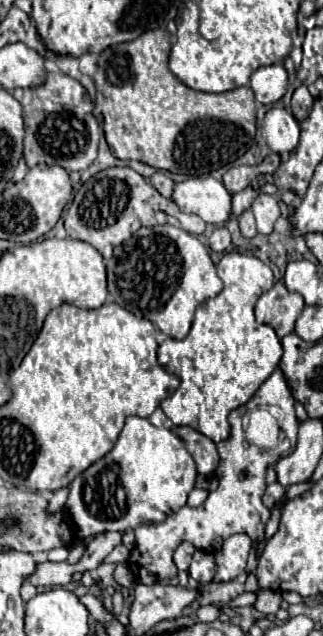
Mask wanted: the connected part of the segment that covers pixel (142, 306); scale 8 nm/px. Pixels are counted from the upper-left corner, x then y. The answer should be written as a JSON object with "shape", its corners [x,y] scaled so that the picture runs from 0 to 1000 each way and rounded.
{"shape":[[[517,352],[437,358],[387,384],[356,390],[356,403],[331,412],[331,447],[350,475],[418,497],[455,500],[505,525],[554,535],[579,528],[604,484],[690,453],[647,393],[616,374]]]}

